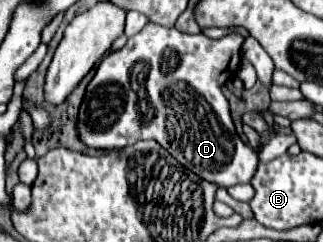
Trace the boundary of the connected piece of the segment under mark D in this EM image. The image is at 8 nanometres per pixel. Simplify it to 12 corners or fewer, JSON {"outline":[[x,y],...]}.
{"outline":[[147,23],[99,63],[81,141],[155,139],[225,189],[257,153],[221,87],[241,35]]}

